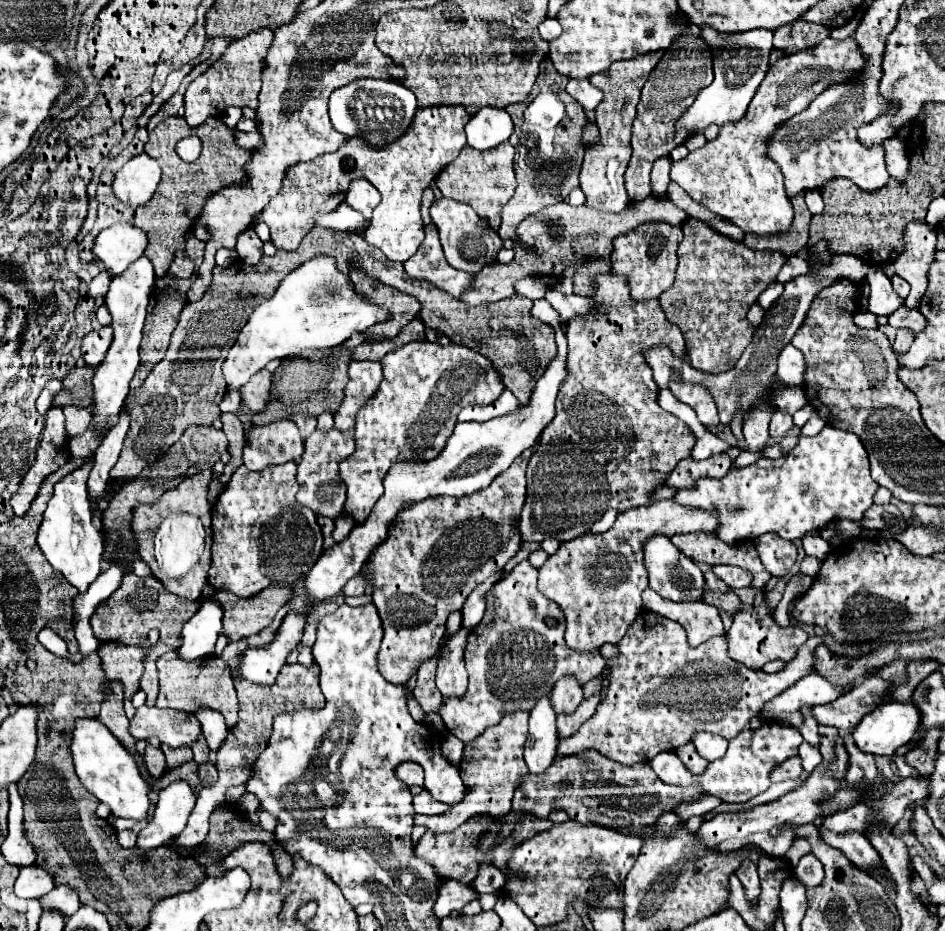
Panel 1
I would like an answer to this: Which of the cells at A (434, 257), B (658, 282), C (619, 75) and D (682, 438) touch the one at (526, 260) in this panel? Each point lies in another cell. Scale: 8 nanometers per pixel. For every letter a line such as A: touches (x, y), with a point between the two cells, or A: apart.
A: touches (470, 287)
B: touches (633, 230)
C: touches (604, 211)
D: touches (596, 281)

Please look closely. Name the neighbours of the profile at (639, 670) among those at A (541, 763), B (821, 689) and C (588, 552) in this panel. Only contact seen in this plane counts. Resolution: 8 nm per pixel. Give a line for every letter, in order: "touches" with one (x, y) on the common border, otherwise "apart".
A: touches (556, 748)
B: touches (783, 690)
C: touches (628, 627)

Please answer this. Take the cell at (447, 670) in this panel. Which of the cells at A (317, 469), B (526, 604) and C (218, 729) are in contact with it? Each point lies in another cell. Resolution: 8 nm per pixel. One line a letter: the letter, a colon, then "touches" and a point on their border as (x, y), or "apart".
A: apart
B: touches (466, 672)
C: apart

